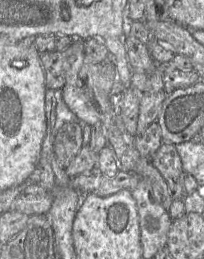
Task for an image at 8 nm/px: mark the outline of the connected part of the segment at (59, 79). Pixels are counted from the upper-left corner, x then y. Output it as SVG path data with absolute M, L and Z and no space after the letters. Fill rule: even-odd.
M74 39L63 51L40 54L47 89L62 89L72 65L79 57L85 57L84 41Z

